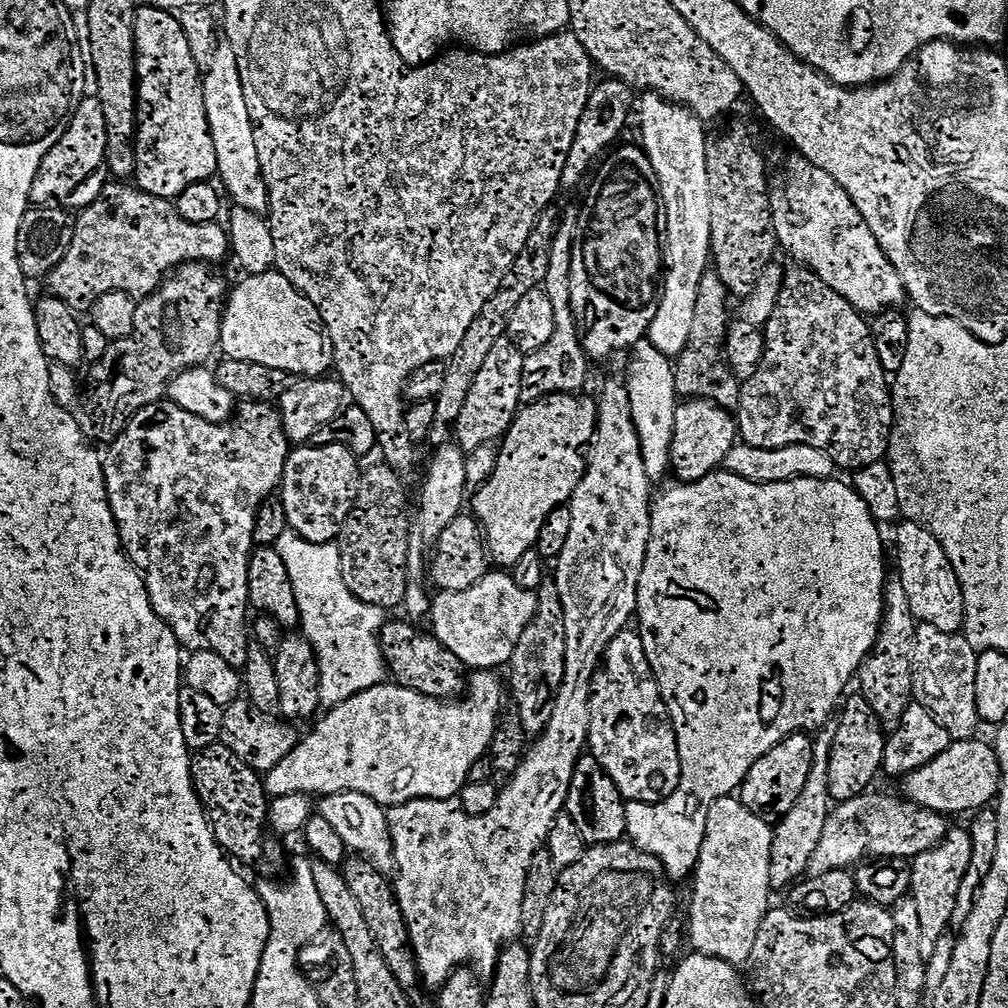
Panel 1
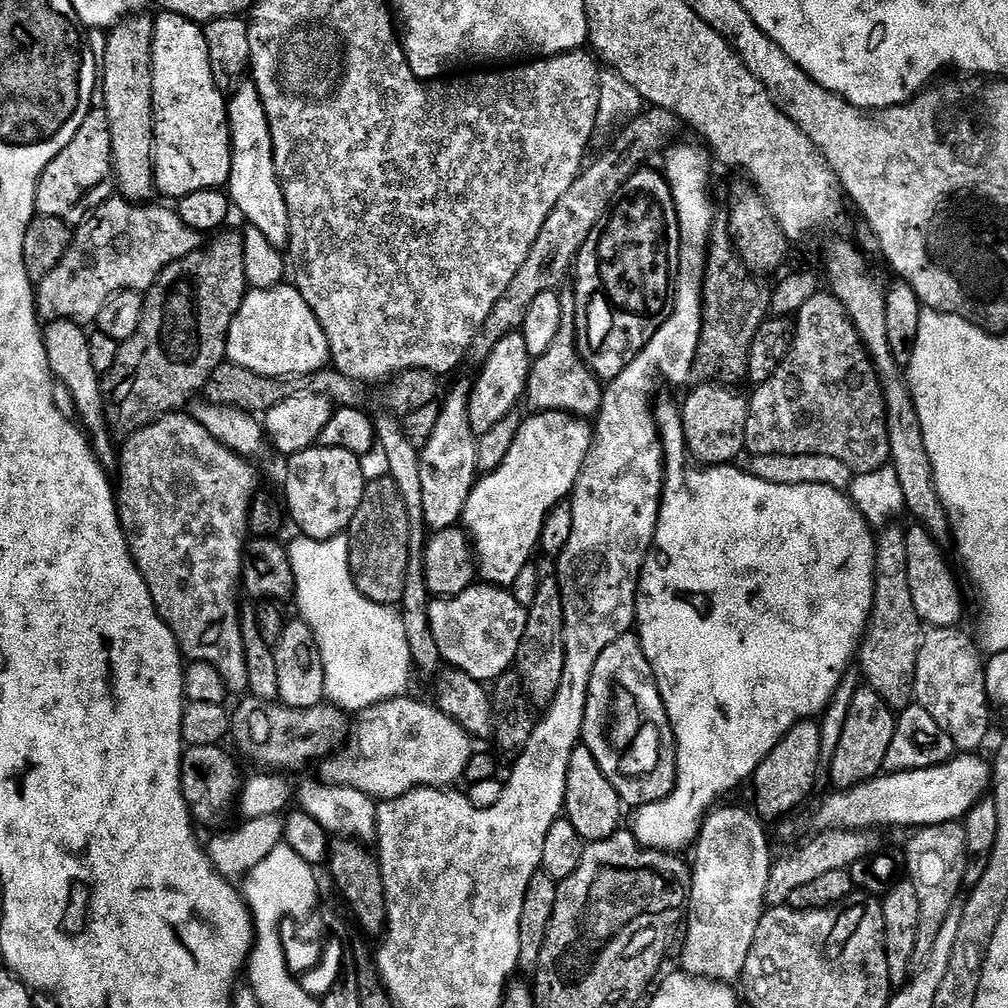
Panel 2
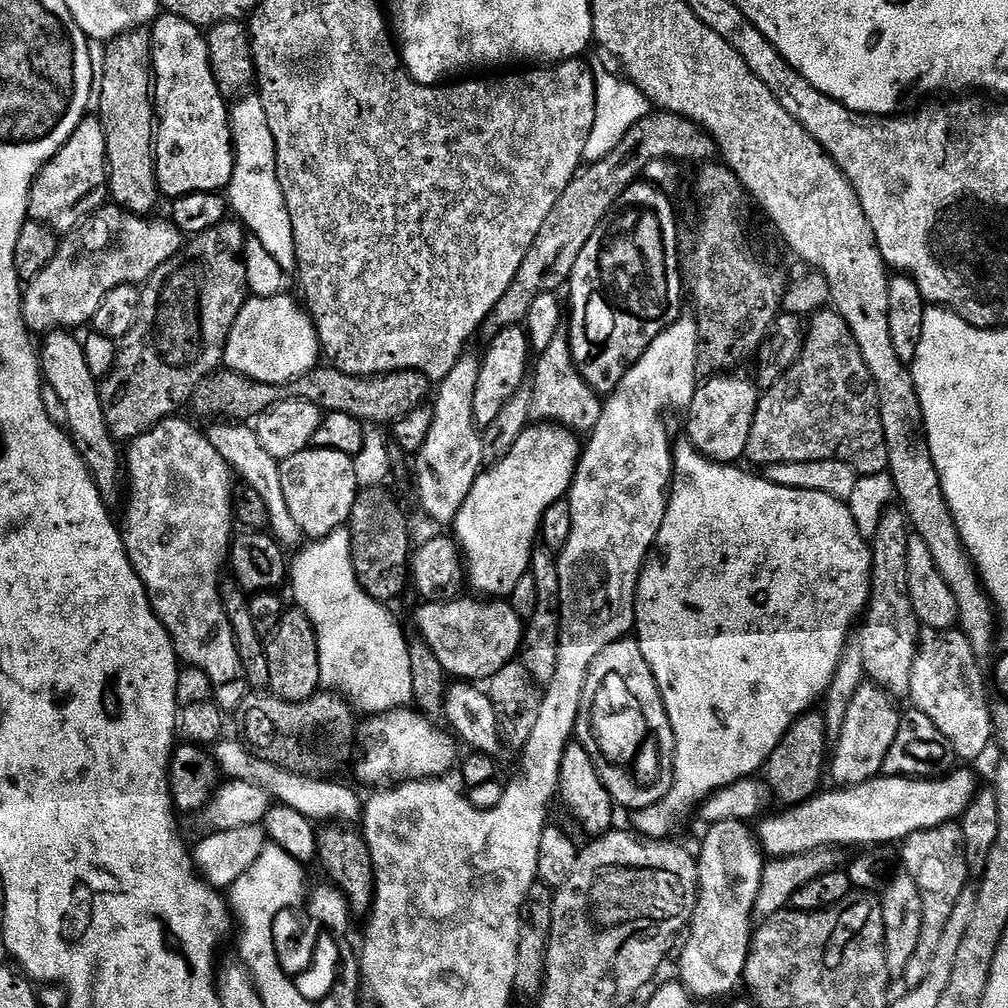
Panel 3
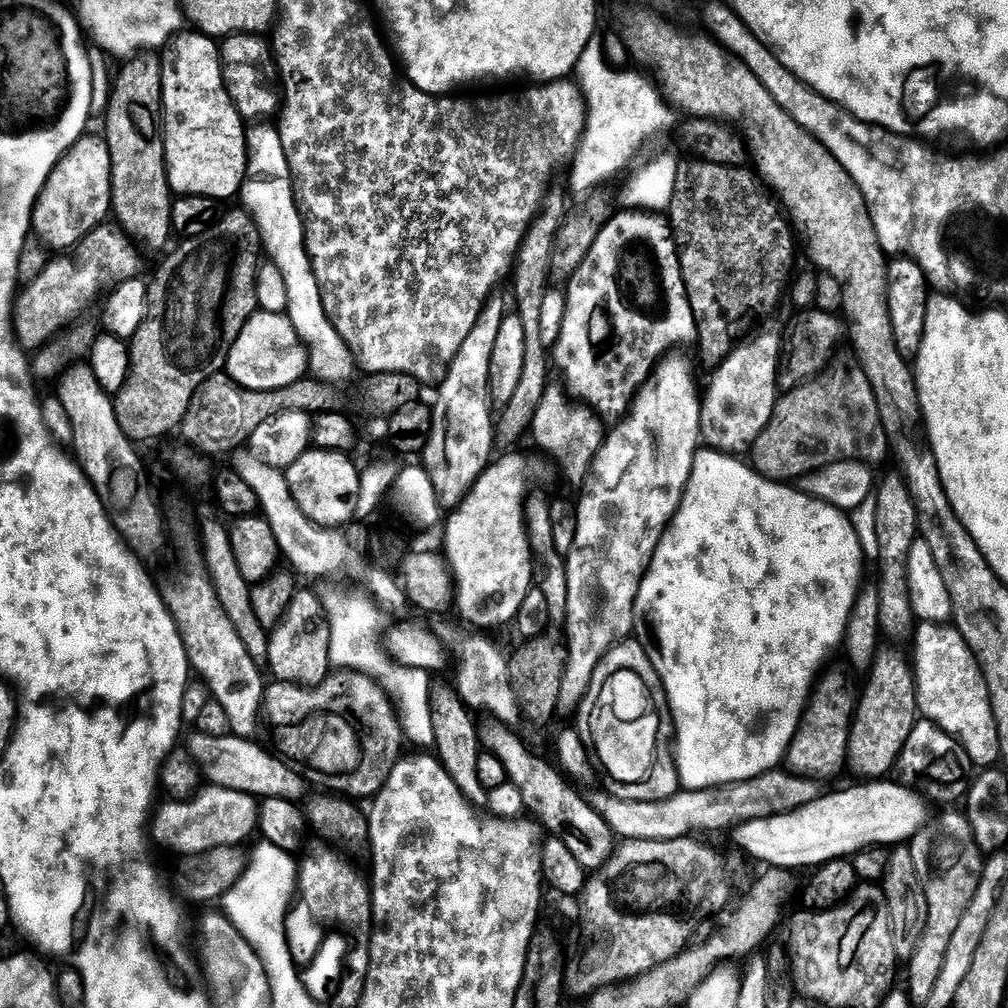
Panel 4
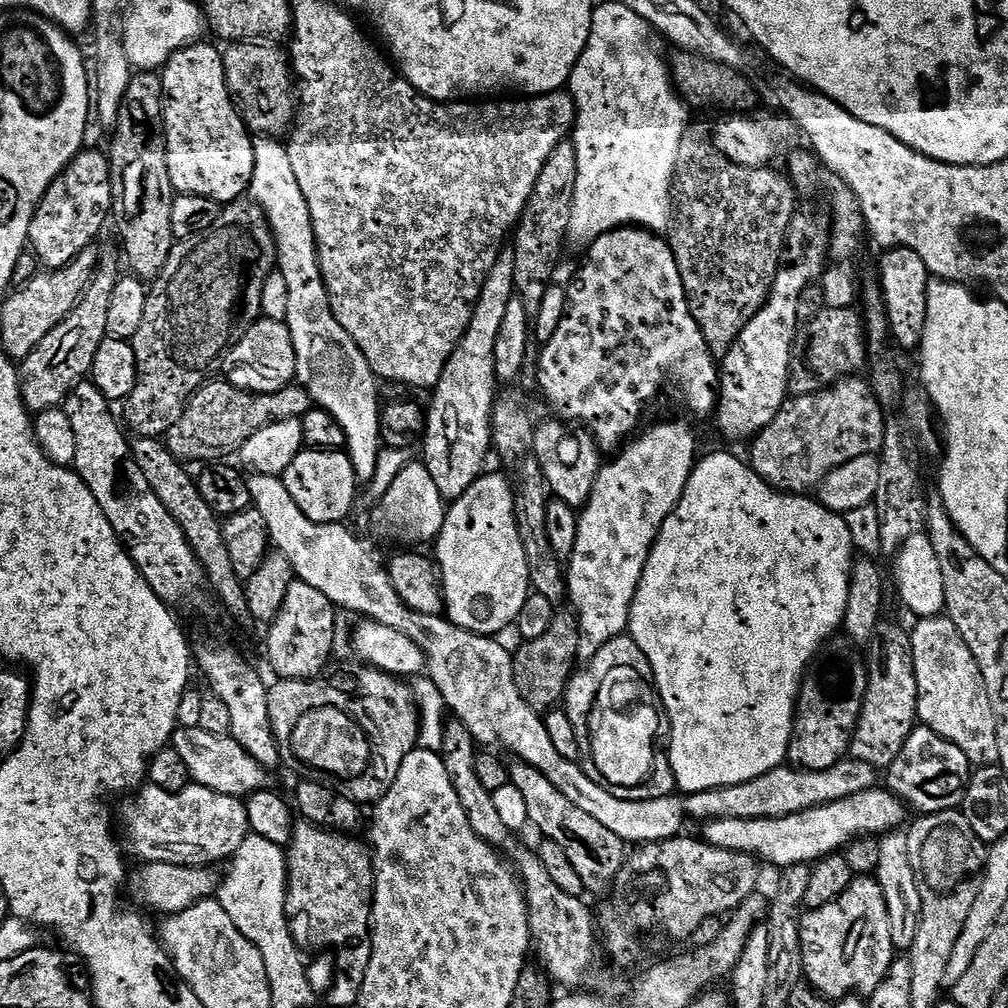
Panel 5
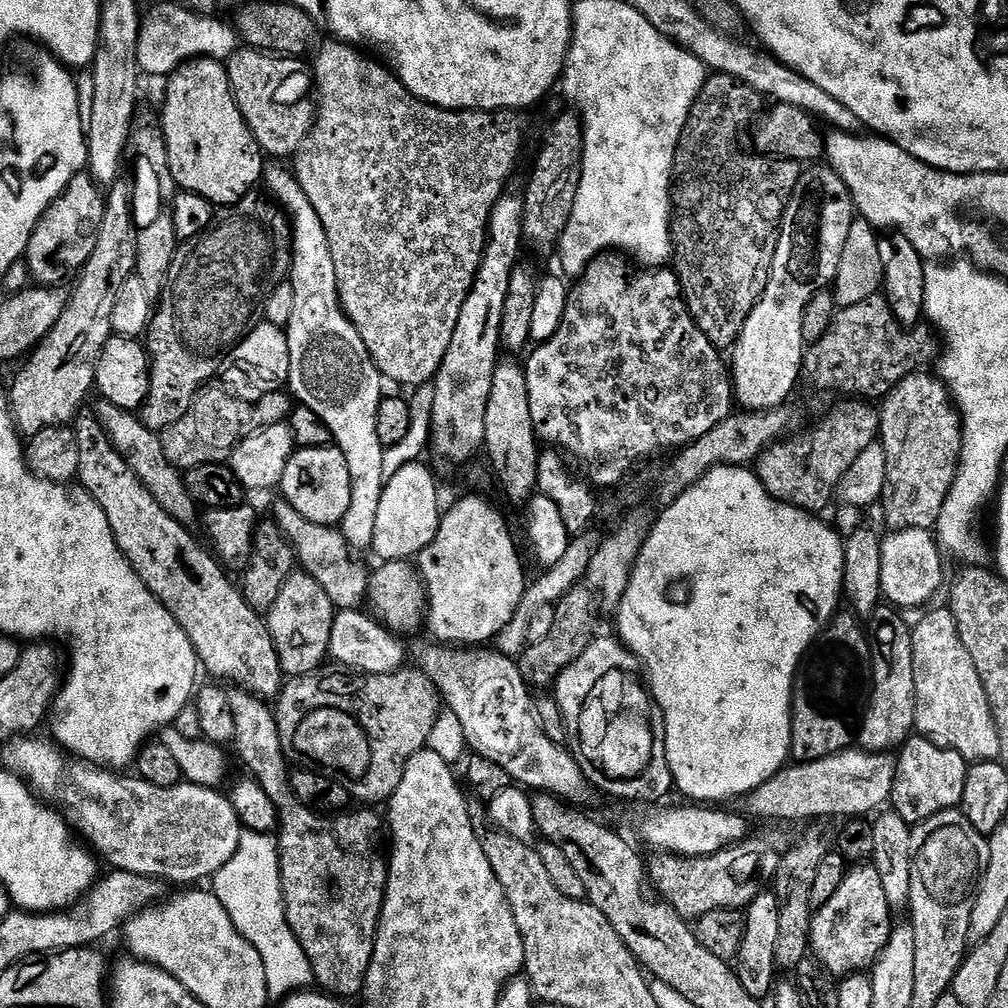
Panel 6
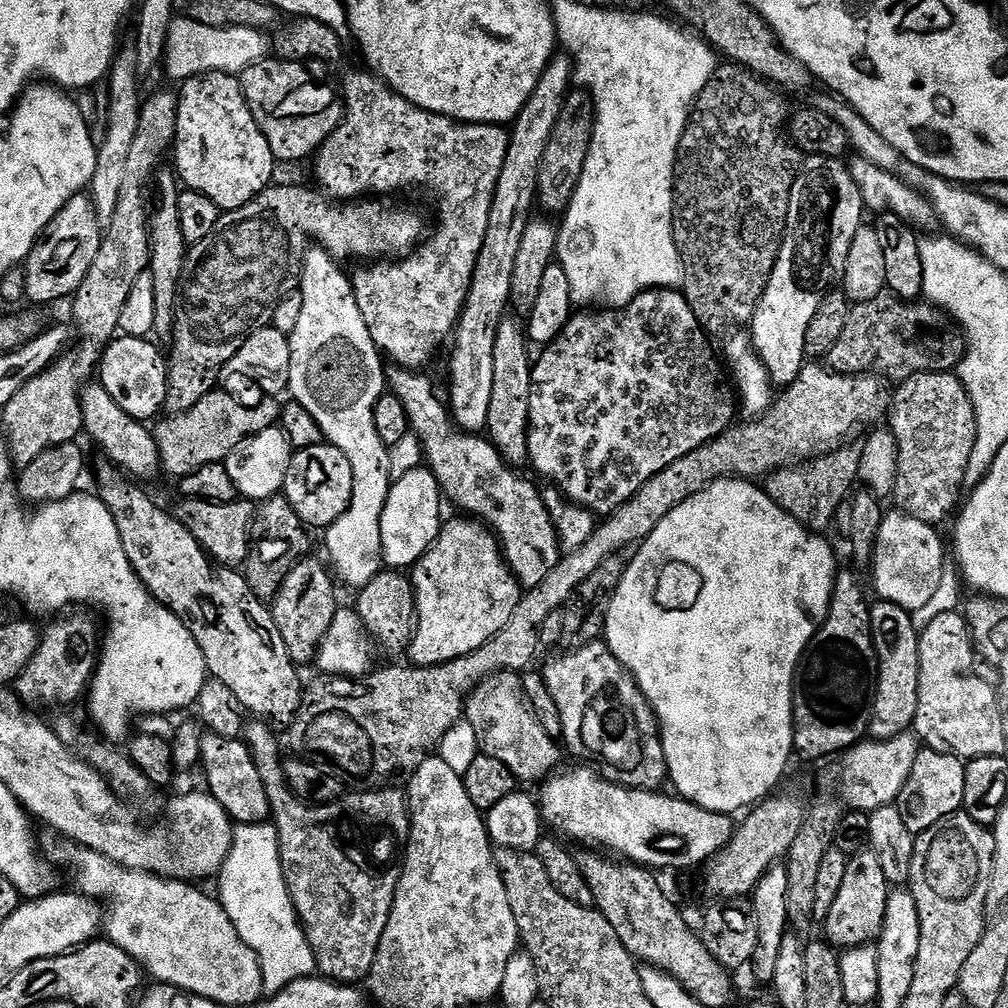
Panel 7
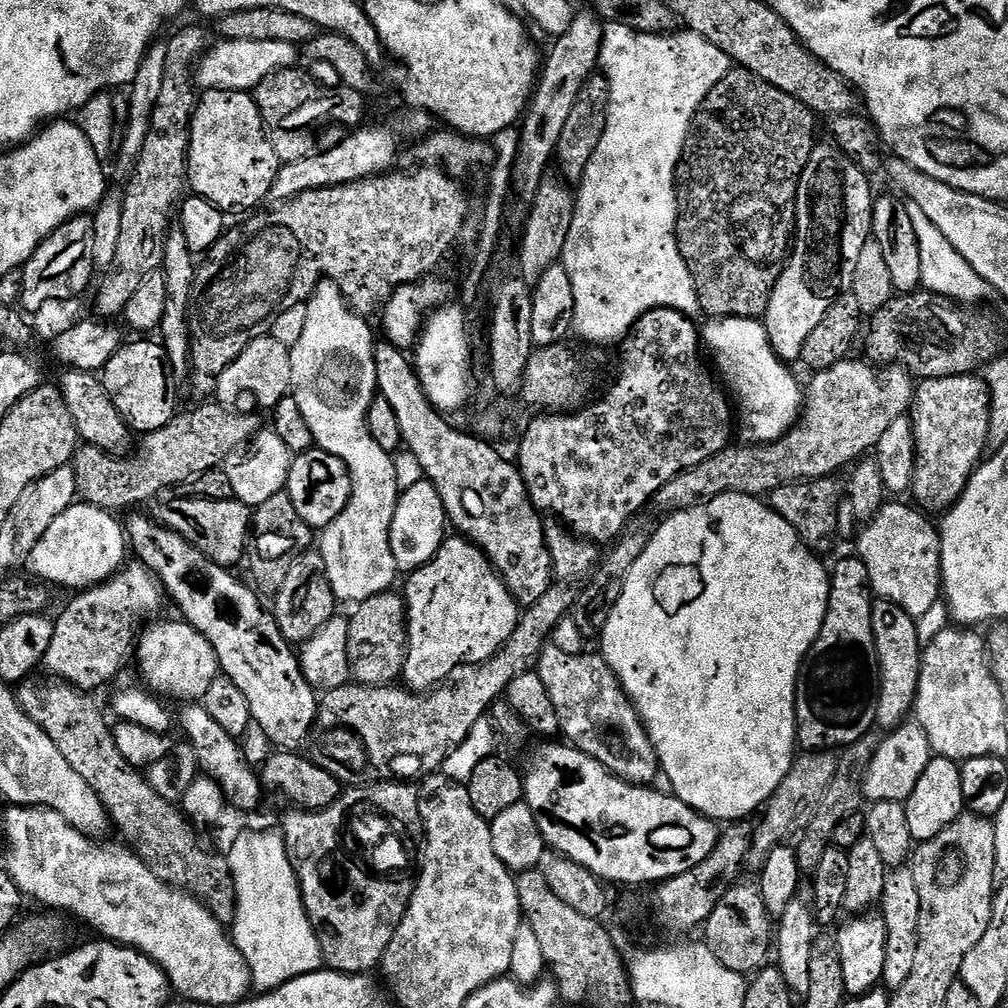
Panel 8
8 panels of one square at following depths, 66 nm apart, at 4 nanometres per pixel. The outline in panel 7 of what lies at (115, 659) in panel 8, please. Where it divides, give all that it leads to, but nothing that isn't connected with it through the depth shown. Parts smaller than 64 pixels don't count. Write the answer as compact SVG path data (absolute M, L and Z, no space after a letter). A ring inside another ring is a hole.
M72 610L59 618L53 619L51 621L53 624L48 629L46 627L43 629L40 645L34 654L34 658L30 658L26 670L22 670L22 674L14 681L14 691L20 697L21 704L25 706L60 704L63 700L76 700L79 696L81 699L87 693L98 659L98 628L96 632L96 620L91 614L93 615L88 610Z

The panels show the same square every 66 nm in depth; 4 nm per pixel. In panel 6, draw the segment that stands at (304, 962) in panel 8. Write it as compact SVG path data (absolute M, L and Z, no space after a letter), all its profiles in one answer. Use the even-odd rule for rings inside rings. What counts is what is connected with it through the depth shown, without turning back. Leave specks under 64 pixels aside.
M248 832L236 854L237 860L226 862L226 866L222 866L222 870L216 873L214 894L227 912L244 912L238 916L239 929L256 947L258 954L262 954L269 997L276 1001L291 992L296 994L311 989L314 984L312 963L302 950L294 930L290 930L284 909L284 882L280 879L280 849L277 841L262 832Z

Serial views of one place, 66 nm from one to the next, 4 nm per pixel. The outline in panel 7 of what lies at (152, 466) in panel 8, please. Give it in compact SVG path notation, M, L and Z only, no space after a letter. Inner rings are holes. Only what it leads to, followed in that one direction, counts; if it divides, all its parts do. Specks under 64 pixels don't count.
M213 390L204 395L188 412L177 412L155 425L154 435L160 451L160 466L165 473L183 478L207 464L227 461L228 456L243 440L257 436L262 430L280 424L281 401L264 398L261 404L243 404L228 392Z

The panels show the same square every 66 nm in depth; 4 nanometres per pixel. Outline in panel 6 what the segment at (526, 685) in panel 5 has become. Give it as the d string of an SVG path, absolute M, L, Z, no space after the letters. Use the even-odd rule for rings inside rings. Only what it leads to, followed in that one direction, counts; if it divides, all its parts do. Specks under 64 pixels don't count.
M588 586L571 588L566 595L554 606L556 617L548 628L548 633L541 640L533 639L518 657L520 672L533 689L539 690L552 686L564 673L569 664L573 664L592 645L598 635L596 623L600 620L602 604L597 593Z

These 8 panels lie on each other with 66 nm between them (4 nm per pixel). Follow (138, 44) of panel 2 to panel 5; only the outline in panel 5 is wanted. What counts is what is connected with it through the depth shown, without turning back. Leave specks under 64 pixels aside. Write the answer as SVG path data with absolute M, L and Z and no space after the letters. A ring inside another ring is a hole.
M140 70L133 75L111 136L114 208L117 213L124 212L128 219L128 224L120 228L124 252L128 255L131 275L135 279L155 282L170 258L174 243L171 230L174 189L170 182L164 137L164 81L156 72Z

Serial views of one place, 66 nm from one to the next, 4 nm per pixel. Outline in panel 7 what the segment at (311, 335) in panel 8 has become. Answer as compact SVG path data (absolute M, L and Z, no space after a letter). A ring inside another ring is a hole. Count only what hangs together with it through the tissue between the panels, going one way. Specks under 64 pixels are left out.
M319 246L309 247L308 253L304 255L304 272L300 276L298 289L302 298L301 313L297 326L288 336L290 378L287 391L291 399L306 406L306 410L314 414L314 422L318 422L325 441L342 450L346 458L350 458L350 470L354 470L354 494L350 498L346 514L342 514L342 518L338 518L338 522L334 522L326 530L329 556L327 559L335 579L341 585L349 584L353 590L359 590L365 588L385 567L381 521L383 507L386 506L387 496L394 481L393 453L384 445L382 438L378 438L378 430L374 430L374 406L378 398L386 392L386 364L374 338L370 338L370 330L366 330L366 318L362 318L362 310L358 310L349 273L344 273L340 268L343 267L334 257Z

